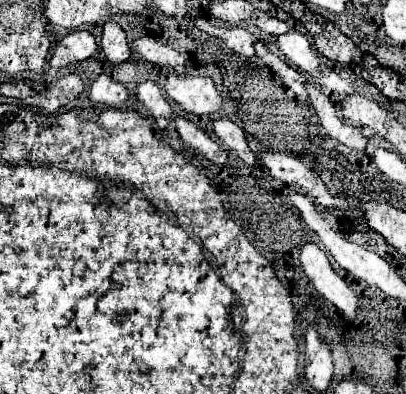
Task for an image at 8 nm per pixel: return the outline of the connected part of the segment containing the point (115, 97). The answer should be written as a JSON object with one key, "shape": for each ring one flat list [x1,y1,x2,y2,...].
{"shape":[[100,74,94,82,92,82,92,86,90,86,90,90,88,90,88,98,94,102,94,104,106,104,106,106,118,106,118,104,122,104,124,100,128,100,128,90,122,86,122,84,118,84,118,82,114,82,110,76,106,76,106,74]]}

